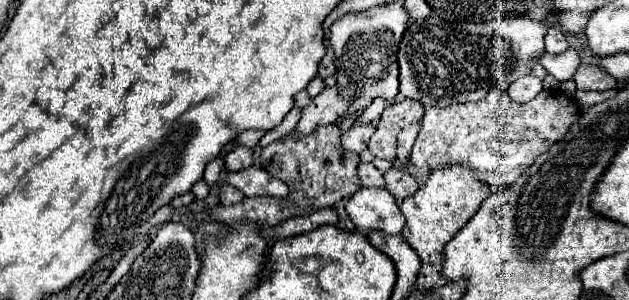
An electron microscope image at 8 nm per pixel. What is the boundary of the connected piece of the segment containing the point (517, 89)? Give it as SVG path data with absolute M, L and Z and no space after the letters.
M527 75L527 77L521 77L521 79L513 81L513 83L509 85L507 93L509 93L509 97L511 97L515 103L527 103L527 101L531 101L541 89L543 89L541 79Z

